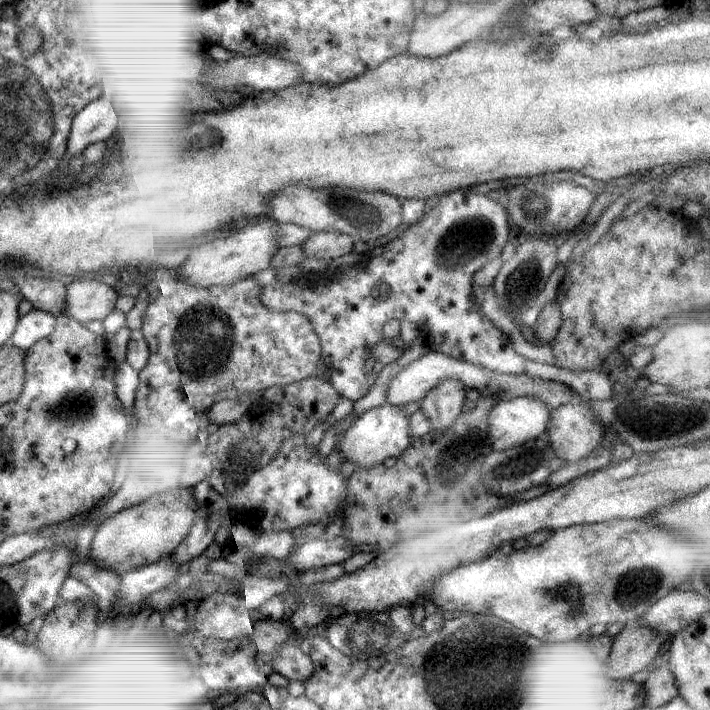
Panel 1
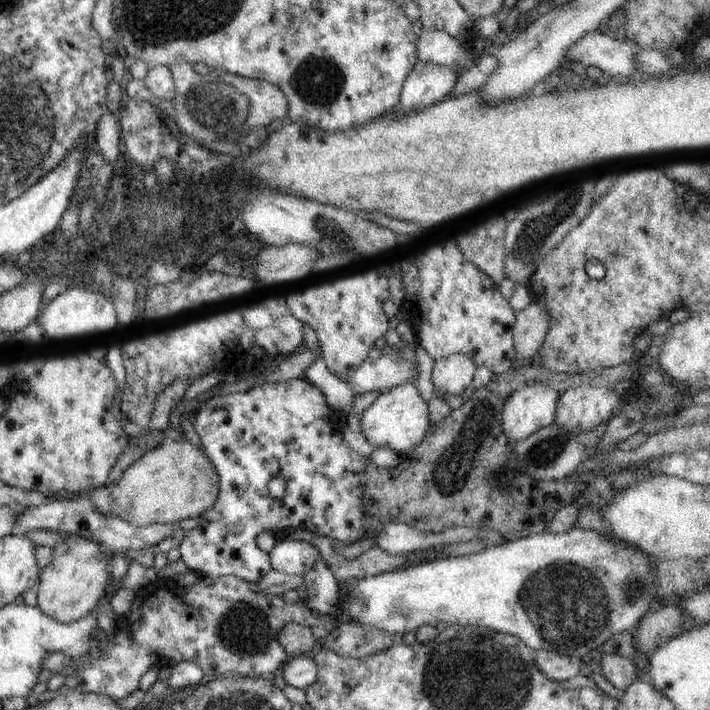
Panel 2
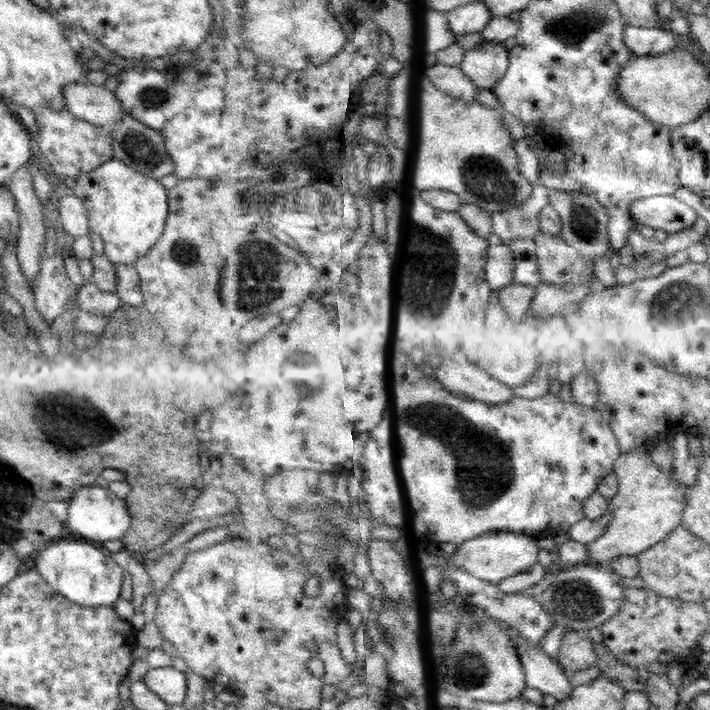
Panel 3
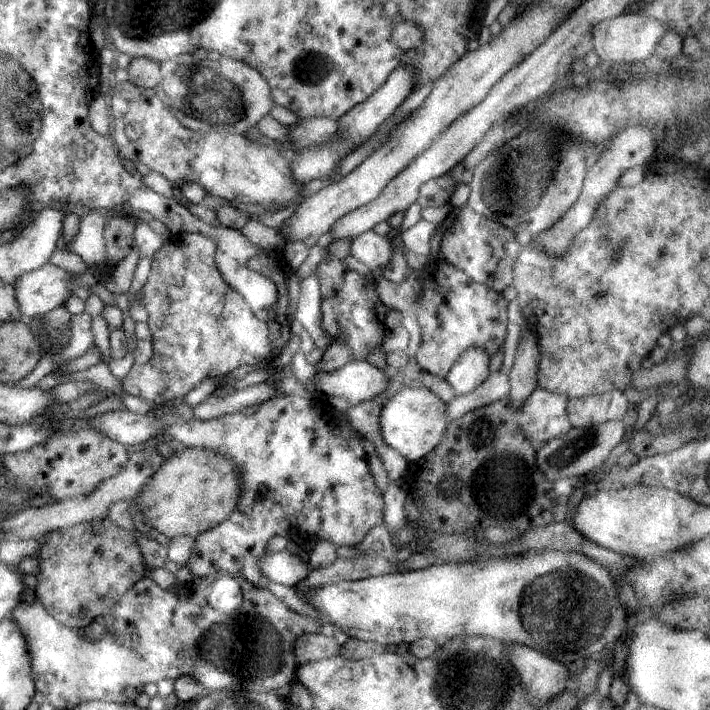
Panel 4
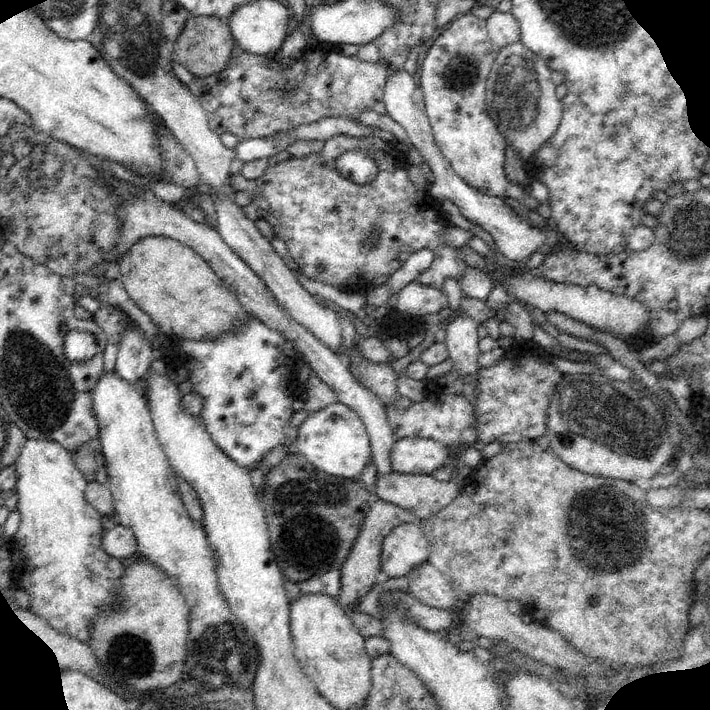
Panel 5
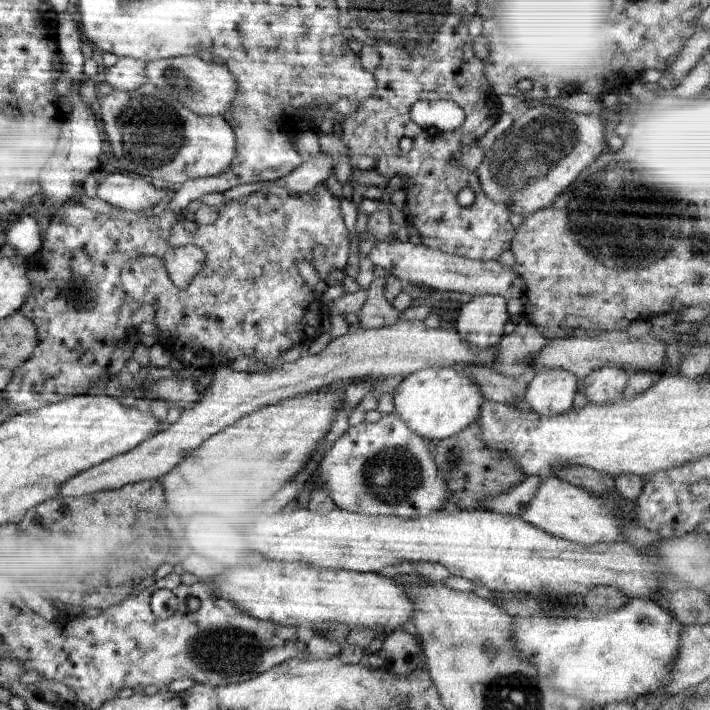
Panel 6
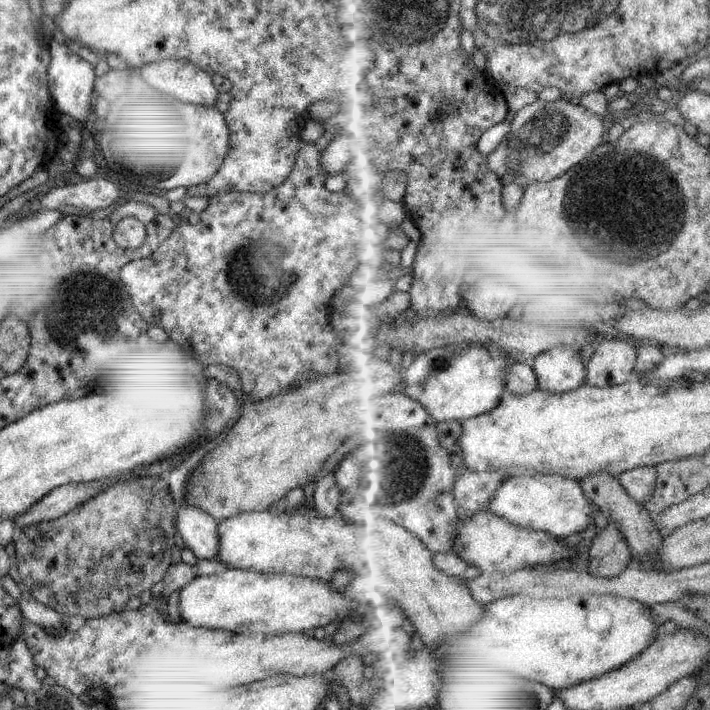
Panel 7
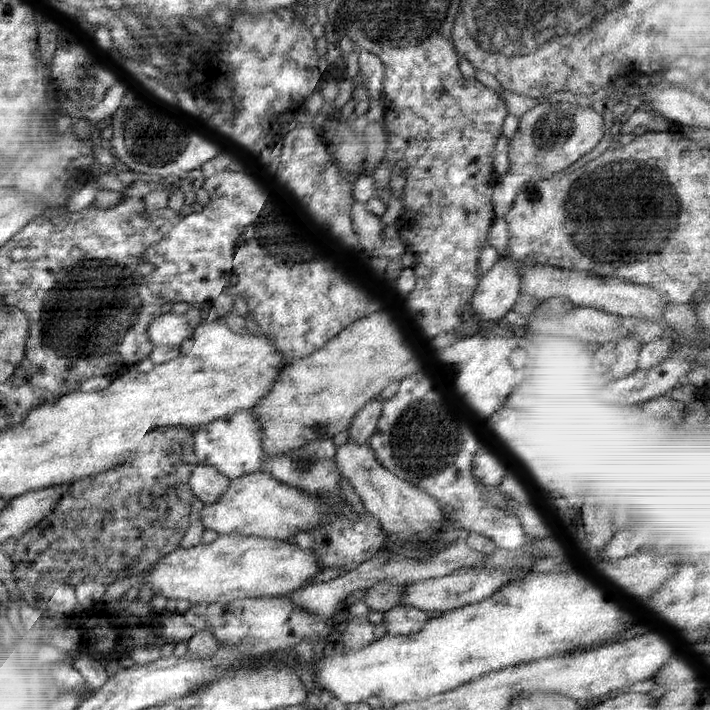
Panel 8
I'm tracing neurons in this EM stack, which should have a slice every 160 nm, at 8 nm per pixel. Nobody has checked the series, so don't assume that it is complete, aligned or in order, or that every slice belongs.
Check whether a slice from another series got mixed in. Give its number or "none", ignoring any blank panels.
3

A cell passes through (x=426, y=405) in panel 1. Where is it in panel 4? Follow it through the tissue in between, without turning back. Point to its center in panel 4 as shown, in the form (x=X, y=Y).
(x=471, y=368)

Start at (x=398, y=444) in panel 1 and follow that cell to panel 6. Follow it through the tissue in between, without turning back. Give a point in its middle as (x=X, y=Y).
(x=435, y=402)

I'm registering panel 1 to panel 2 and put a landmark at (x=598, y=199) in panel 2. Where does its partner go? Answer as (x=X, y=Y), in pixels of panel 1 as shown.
(x=603, y=214)

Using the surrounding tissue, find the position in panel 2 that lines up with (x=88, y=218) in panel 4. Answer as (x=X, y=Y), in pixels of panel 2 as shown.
(x=95, y=242)

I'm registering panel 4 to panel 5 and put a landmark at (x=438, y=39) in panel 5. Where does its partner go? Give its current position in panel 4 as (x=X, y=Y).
(x=113, y=135)

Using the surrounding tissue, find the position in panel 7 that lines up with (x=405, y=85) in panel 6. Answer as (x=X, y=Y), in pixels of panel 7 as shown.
(x=404, y=76)

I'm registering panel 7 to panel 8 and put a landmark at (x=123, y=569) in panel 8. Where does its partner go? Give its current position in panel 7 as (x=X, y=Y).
(x=107, y=600)

